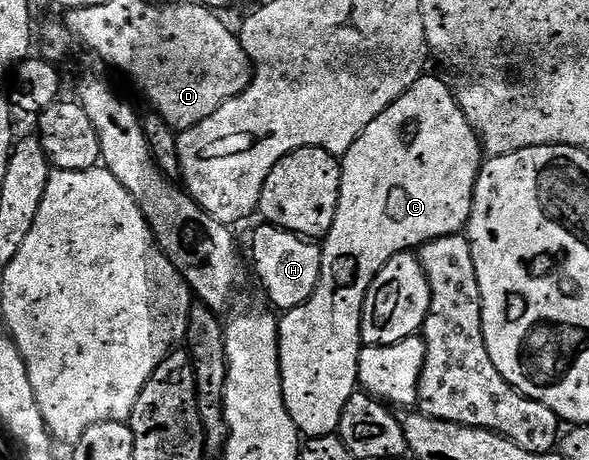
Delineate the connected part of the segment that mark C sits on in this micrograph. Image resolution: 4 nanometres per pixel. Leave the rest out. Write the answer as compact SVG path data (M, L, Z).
M423 74L422 78L414 82L412 89L408 89L400 98L392 101L392 105L388 105L388 109L384 109L384 113L380 113L380 117L376 117L376 121L372 121L372 125L368 125L368 129L364 129L364 133L360 133L360 137L356 137L352 149L348 149L348 153L341 156L342 180L340 181L340 197L336 205L336 217L332 229L320 243L322 249L322 282L316 285L312 297L308 297L308 301L304 305L285 312L278 320L280 381L284 389L284 405L288 405L288 413L292 417L292 421L296 421L299 436L306 439L335 434L340 425L340 417L344 413L344 405L348 405L348 397L352 397L355 391L359 390L358 362L364 346L362 341L362 310L364 309L366 294L376 277L376 273L380 273L380 269L384 269L384 265L388 265L388 261L392 261L392 257L396 257L400 253L413 252L436 237L463 234L467 223L470 221L476 181L478 180L478 174L482 172L484 162L482 143L472 129L468 117L464 117L462 106L458 103L452 87L450 91L449 85L444 80L437 79L436 76L430 74Z

